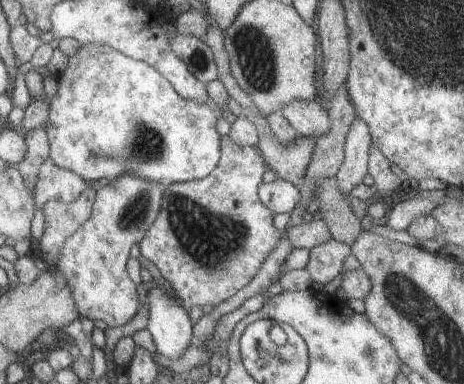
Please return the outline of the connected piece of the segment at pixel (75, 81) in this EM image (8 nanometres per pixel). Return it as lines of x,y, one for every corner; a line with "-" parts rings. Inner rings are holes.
94,43
82,44
77,54
69,58
67,67
57,75
57,80
59,89
57,89
55,95
48,99
49,115
45,127
50,145
50,158
57,167
76,173
85,181
93,181
95,185
102,184
103,182
109,183
121,174
129,172
133,172
139,177
150,179
152,182
171,185
172,183
204,178
210,174
210,171
213,171
214,167
218,166
222,153
221,136
217,131
216,121
222,115
222,111
227,103
219,105
219,103
209,99
204,104
200,104
196,101
182,98
173,89
172,83
169,83
168,79
165,79
159,71
148,63
127,57
109,46
100,46

